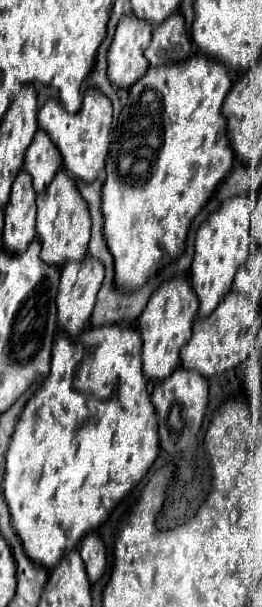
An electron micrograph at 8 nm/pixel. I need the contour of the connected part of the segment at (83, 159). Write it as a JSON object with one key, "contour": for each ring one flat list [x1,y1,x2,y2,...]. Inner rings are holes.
{"contour":[[96,88,86,90,84,94,84,104,78,114,68,114,58,100,48,100,40,112,38,112,38,124,50,140,58,146,64,166,80,180,96,180,98,174,104,168,104,160,108,154,108,144,110,144,110,126,112,126,112,104,110,100,98,92]]}

